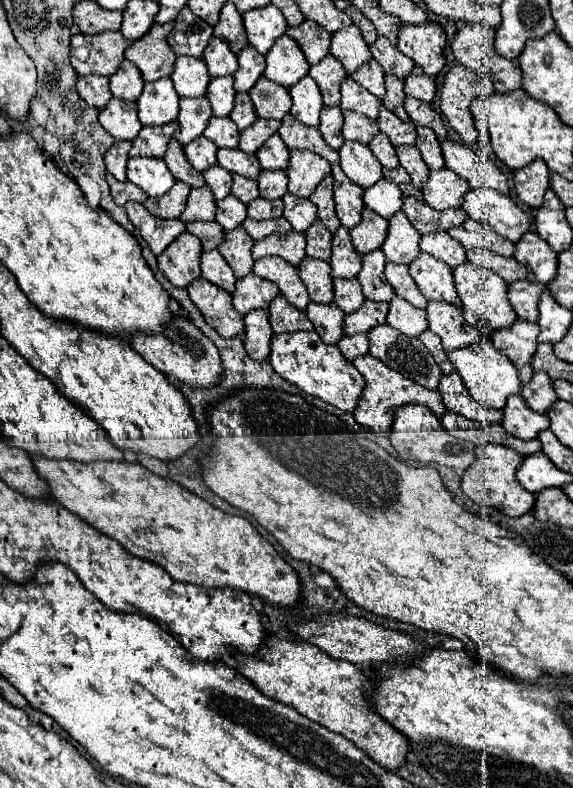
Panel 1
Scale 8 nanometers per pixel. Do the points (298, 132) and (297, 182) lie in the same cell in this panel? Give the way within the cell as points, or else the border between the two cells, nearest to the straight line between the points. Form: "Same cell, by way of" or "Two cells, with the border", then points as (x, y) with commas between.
Two cells, with the border (290, 150), (313, 151), (314, 153), (320, 155), (320, 157), (326, 159), (326, 161), (329, 161), (331, 165)

